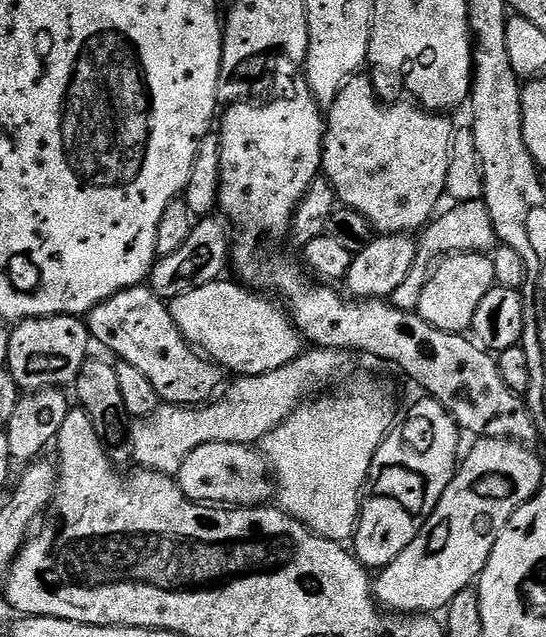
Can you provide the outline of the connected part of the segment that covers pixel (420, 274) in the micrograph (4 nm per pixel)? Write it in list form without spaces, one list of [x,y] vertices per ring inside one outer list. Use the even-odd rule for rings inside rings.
[[[485,202],[454,203],[451,208],[451,211],[444,212],[445,210],[443,210],[421,232],[416,261],[412,261],[412,269],[408,269],[408,277],[404,277],[404,285],[400,285],[400,289],[396,289],[396,293],[392,297],[394,306],[405,311],[417,312],[420,305],[420,293],[424,293],[424,285],[428,278],[428,268],[437,264],[439,259],[456,251],[486,253],[495,246],[494,227],[490,223],[490,212],[486,210]]]

